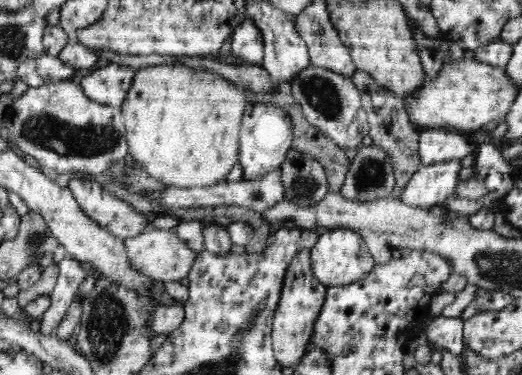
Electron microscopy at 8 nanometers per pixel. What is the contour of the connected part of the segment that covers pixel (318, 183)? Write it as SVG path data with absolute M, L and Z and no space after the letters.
M292 147L278 168L286 202L308 208L325 198L328 181L324 167L316 159Z

